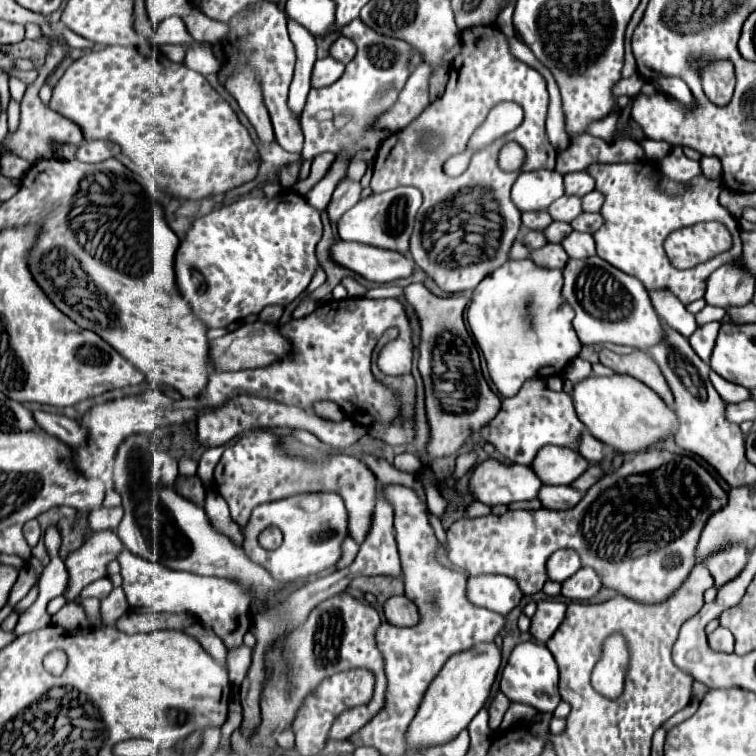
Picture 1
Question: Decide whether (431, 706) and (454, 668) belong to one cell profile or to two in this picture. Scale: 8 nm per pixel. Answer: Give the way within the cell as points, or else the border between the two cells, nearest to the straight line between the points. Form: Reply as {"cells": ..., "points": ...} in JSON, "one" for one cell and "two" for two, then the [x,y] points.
{"cells":"one","points":[[430,704]]}

